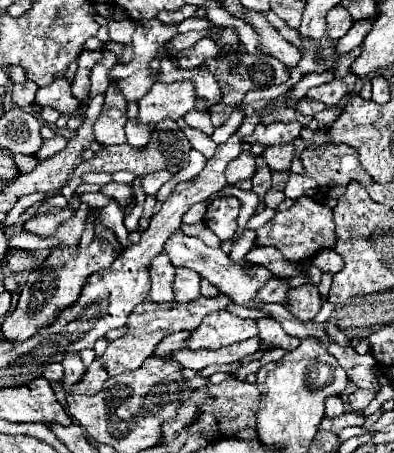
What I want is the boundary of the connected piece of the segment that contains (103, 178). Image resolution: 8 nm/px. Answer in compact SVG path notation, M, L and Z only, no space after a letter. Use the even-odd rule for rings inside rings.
M83 173L81 175L83 183L97 183L97 185L105 185L111 181L111 173Z

